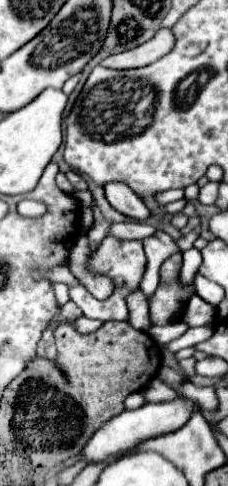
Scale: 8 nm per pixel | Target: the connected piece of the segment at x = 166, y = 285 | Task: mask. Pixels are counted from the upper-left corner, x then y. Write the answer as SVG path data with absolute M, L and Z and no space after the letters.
M175 253L171 255L163 265L161 265L161 283L153 297L149 299L149 309L151 309L151 323L153 325L167 325L175 321L173 317L181 317L187 299L195 293L193 287L183 289L177 281L179 277L179 267L181 267L181 255Z

